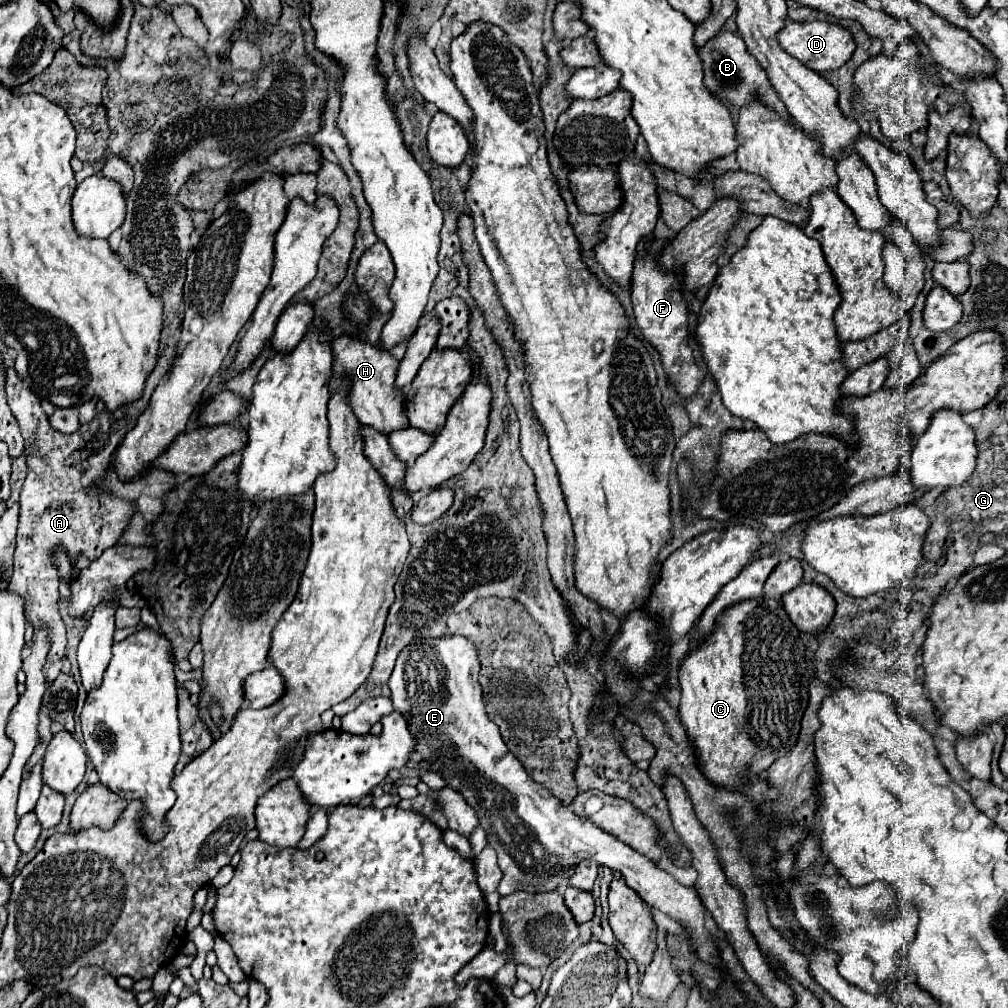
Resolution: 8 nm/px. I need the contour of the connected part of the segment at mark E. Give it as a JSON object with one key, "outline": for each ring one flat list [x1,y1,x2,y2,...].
{"outline":[[464,636,416,638,414,644,406,646,400,652,388,686,392,690,394,710,406,718,408,728,416,740,416,750,420,752,422,758,430,758,428,768,436,770,438,766,438,772,446,780,446,786,460,792,466,798,466,802,476,810,480,826,486,830,490,846,498,852,498,864,504,872,498,892,502,896,508,896,522,888,526,888,526,892,546,892,548,888,556,888,562,880,568,880,572,868,580,860,594,858,600,866,608,866,612,872,622,874,626,884,632,890,636,890,644,902,650,902,662,912,668,912,676,922,690,928,694,934,694,946,698,948,702,960,716,964,720,956,712,934,704,928,704,906,698,892,694,888,682,886,670,874,656,868,656,864,650,858,626,846,618,838,602,832,590,820,574,814,568,806,562,806,562,802,556,796,552,796,542,784,534,782,526,774,518,758,506,748,498,726,490,722,490,718,484,712,482,688,478,684,478,670,480,670,480,662,478,662,476,648]]}

